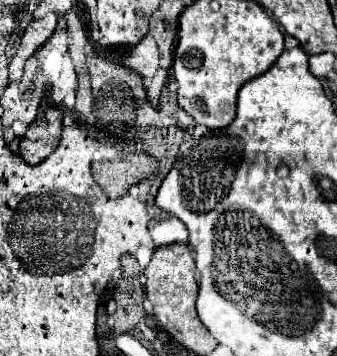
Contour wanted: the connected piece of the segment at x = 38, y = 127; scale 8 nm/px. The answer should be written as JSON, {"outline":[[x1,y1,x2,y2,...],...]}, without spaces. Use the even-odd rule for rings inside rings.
{"outline":[[47,107,43,115,29,125,27,133,21,137,19,143,19,153,25,163,29,165,41,163,59,145,61,121,63,109]]}

